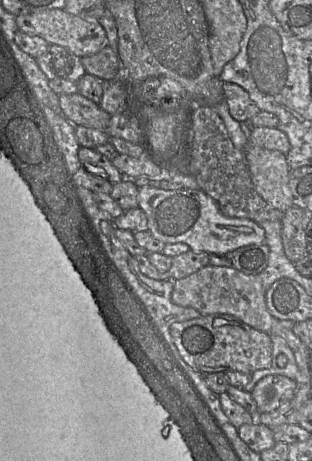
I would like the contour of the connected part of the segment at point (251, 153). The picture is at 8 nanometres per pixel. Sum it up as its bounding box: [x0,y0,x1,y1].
[244,125,293,212]

